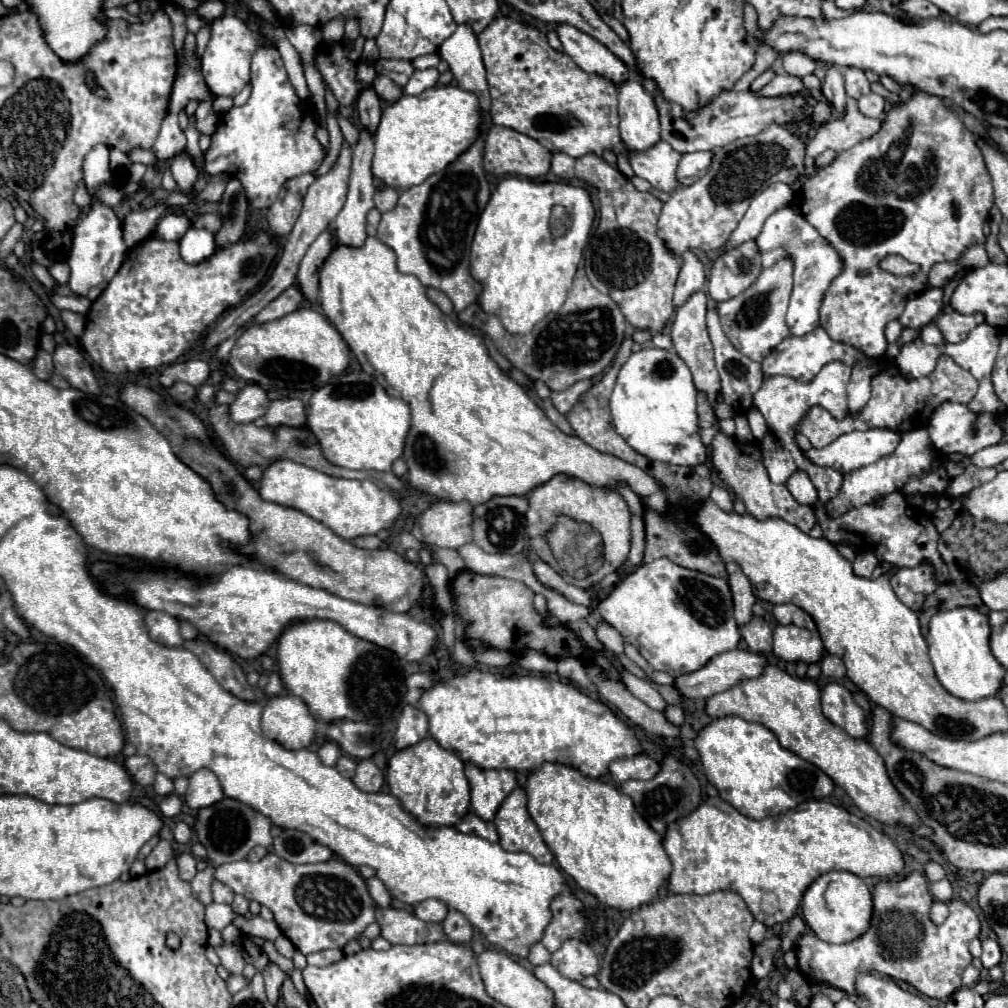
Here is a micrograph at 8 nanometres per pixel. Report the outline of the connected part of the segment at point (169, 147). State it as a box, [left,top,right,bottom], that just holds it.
[152,114,186,160]

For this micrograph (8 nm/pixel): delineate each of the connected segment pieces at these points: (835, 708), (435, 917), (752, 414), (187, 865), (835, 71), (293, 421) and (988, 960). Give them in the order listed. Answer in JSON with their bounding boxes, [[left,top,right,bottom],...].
[[822,682,868,738],[414,900,448,922],[746,408,766,440],[178,854,196,880],[822,66,846,112],[264,398,306,426],[980,938,1002,968]]

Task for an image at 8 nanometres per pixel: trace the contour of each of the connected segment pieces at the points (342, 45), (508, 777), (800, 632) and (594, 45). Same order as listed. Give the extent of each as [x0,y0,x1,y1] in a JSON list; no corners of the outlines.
[[314,38,372,106],[466,762,518,820],[772,624,824,662],[556,24,630,78]]

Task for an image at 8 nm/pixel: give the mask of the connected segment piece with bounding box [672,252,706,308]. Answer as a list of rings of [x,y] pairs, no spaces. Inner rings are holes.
[[[684,252],[682,258],[684,258],[684,264],[682,264],[682,270],[676,282],[676,290],[674,290],[674,300],[672,300],[676,308],[682,306],[692,294],[702,290],[706,282],[702,262],[692,252]]]

